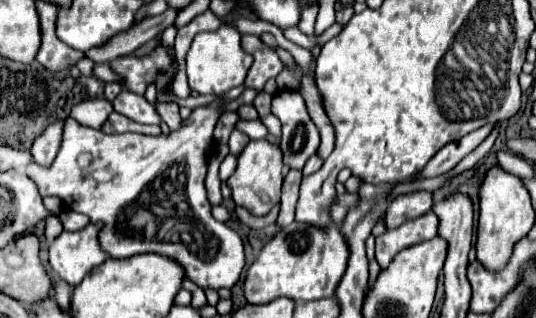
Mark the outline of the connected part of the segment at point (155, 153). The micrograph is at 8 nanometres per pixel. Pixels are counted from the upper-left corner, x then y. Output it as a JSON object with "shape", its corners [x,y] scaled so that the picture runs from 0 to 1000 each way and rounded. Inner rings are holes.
{"shape":[[[444,267],[422,292],[414,292],[396,330],[369,336],[343,381],[343,399],[317,425],[276,431],[257,418],[228,418],[228,425],[194,425],[190,412],[175,412],[142,387],[134,368],[123,374],[119,437],[112,475],[93,525],[75,525],[60,509],[49,525],[49,550],[60,563],[75,613],[104,613],[116,638],[168,682],[172,701],[190,701],[183,733],[183,764],[194,796],[209,814],[235,814],[261,796],[295,796],[328,814],[347,846],[347,871],[366,890],[373,909],[433,909],[448,884],[448,858],[459,833],[455,764],[448,739],[425,708],[403,695],[392,670],[392,632],[384,619],[381,557],[388,531],[388,487],[399,475],[396,412],[403,381],[414,362],[414,343],[444,311],[459,267]],[[164,487],[164,513],[149,513],[149,494]]]}

